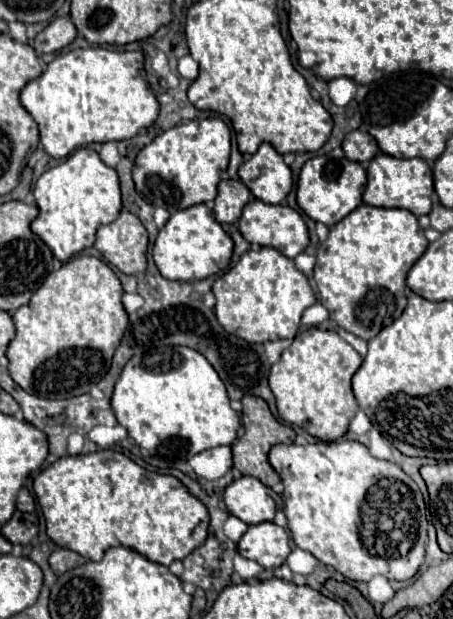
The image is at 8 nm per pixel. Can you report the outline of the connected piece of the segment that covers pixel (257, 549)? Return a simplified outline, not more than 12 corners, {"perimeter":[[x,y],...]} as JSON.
{"perimeter":[[250,525],[238,553],[266,569],[290,553],[288,531]]}

